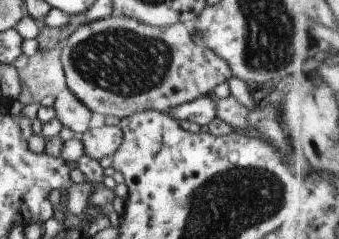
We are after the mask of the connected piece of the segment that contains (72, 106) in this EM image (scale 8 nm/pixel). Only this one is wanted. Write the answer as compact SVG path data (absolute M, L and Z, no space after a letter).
M68 88L55 97L53 108L58 121L64 127L70 127L74 133L82 135L90 127L92 111L88 109Z

